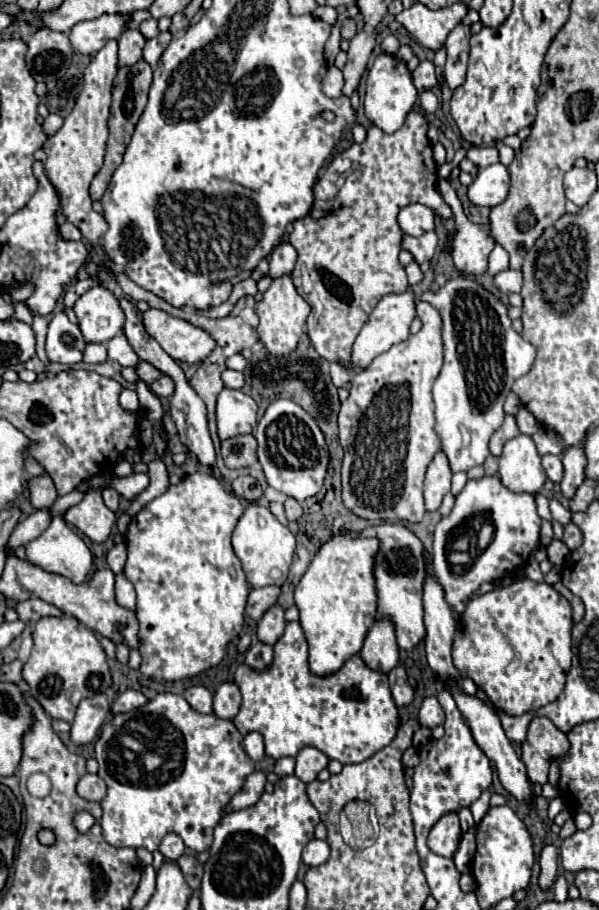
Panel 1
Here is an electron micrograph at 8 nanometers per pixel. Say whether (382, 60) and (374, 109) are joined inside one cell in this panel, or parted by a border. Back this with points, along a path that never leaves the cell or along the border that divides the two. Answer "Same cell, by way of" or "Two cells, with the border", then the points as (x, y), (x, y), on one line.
Same cell, by way of (388, 86)

